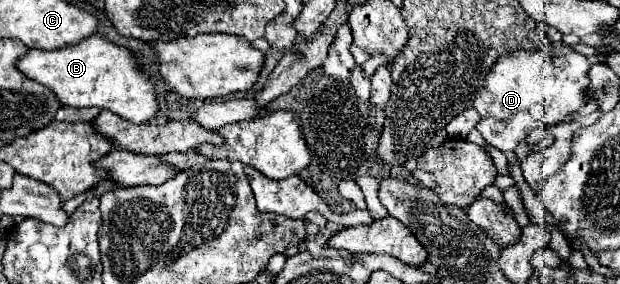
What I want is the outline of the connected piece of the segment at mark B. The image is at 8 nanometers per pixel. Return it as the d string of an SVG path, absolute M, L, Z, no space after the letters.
M90 36L70 48L58 48L50 52L30 50L18 60L20 72L28 78L54 90L64 106L90 108L98 106L110 110L134 124L148 122L158 112L158 96L152 78L142 70L132 50L104 40L102 36Z

